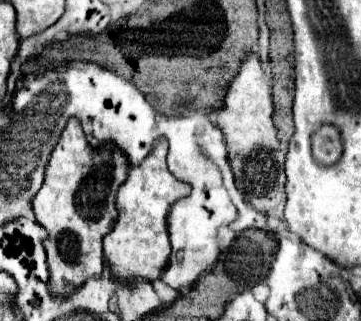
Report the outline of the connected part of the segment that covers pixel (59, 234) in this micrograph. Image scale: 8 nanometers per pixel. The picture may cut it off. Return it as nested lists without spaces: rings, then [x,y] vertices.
[[[71,119],[61,133],[61,139],[57,147],[51,153],[47,171],[45,171],[45,181],[39,193],[33,199],[33,211],[37,217],[37,223],[47,229],[49,237],[45,239],[45,249],[47,249],[47,263],[51,271],[51,281],[49,281],[49,291],[55,297],[71,297],[75,289],[79,289],[85,281],[93,277],[101,277],[103,271],[103,249],[101,249],[101,239],[113,229],[117,221],[117,209],[115,209],[115,195],[117,189],[125,183],[129,173],[129,161],[125,153],[121,153],[113,145],[105,145],[99,149],[93,149],[85,133],[79,125],[77,119]]]

